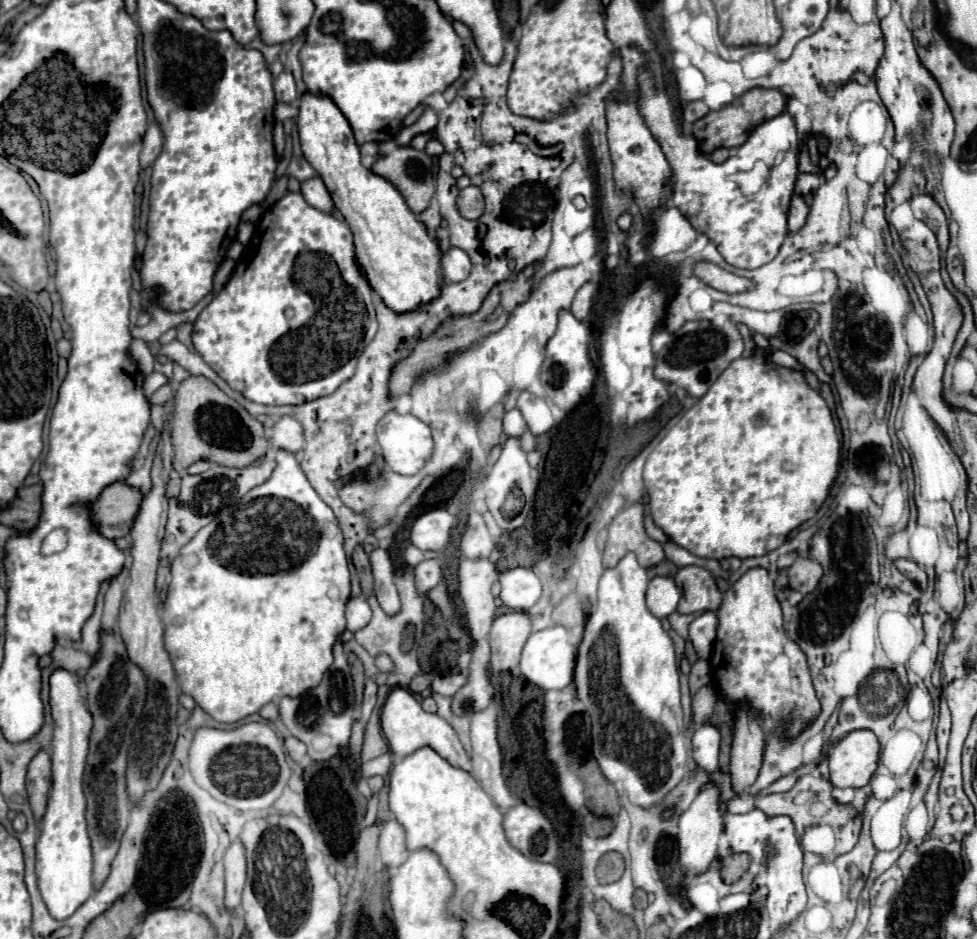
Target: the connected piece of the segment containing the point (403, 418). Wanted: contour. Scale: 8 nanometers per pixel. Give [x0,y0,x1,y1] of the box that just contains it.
[376,410,432,474]

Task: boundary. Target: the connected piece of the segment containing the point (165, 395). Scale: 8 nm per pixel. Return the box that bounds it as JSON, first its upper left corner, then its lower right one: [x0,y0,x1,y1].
[150,384,172,404]

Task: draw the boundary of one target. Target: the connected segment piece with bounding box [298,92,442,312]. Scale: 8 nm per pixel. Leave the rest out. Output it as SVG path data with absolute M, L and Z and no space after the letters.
M306 92L298 106L298 134L306 160L324 180L334 206L342 212L354 234L356 262L394 312L408 312L438 296L440 248L424 224L406 206L402 194L382 176L372 174L360 160L352 128L330 96Z

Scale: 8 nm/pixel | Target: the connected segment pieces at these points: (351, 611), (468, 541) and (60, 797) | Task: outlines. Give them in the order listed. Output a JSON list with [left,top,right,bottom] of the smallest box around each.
[[346,596,370,632],[460,512,496,560],[36,670,92,920]]

